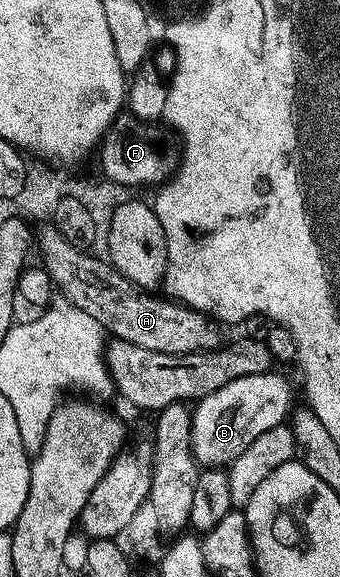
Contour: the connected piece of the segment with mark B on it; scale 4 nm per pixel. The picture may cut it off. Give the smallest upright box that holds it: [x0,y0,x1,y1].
[192,373,294,470]

